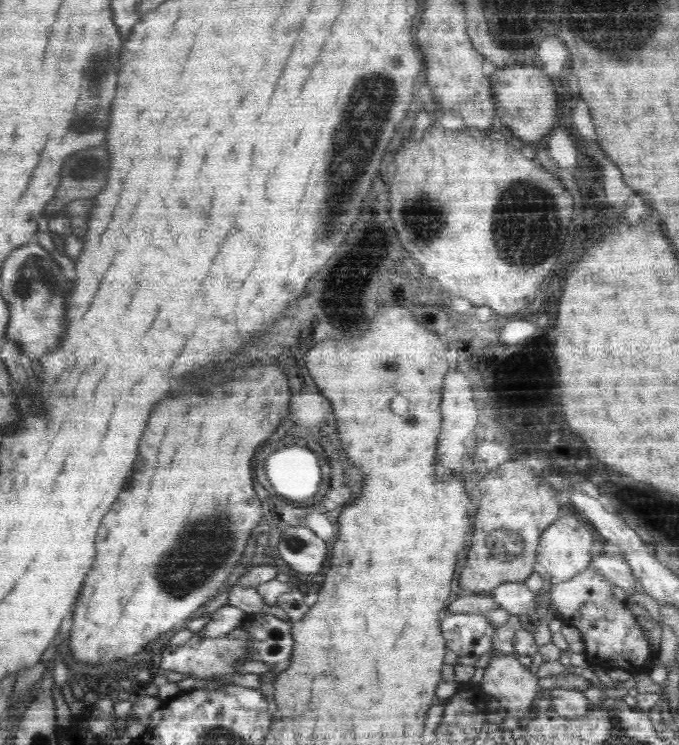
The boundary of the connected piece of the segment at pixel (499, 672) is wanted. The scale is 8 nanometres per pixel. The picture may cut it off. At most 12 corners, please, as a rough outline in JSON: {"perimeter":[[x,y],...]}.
{"perimeter":[[493,653],[481,681],[509,715],[527,718],[538,676]]}

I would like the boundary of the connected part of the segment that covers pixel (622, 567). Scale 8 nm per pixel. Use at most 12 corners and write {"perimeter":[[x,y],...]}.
{"perimeter":[[603,552],[593,557],[595,568],[628,594],[646,594],[623,558]]}

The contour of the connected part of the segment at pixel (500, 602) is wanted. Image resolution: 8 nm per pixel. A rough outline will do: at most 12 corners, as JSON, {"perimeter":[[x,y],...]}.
{"perimeter":[[509,582],[490,596],[511,615],[533,617],[536,595],[525,583]]}

